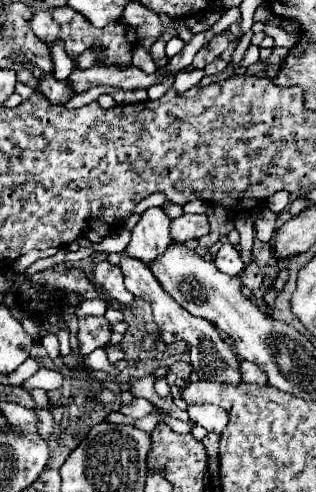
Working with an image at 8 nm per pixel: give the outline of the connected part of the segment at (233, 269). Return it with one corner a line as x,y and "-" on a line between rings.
224,243
214,257
214,265
226,275
238,275
242,271
242,257
232,243

